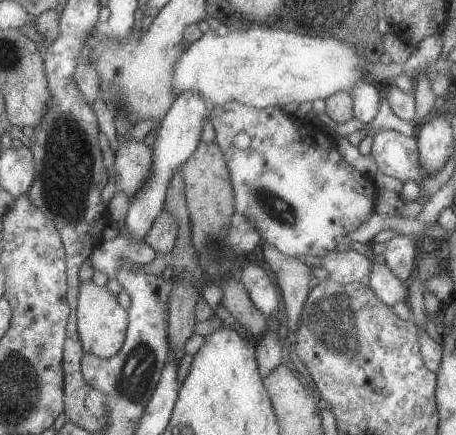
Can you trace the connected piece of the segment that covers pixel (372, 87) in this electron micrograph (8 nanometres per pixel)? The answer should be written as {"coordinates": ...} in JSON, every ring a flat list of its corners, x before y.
{"coordinates":[[365,80,357,83,350,95,353,97,355,118,369,124,379,112,384,90,381,86]]}

